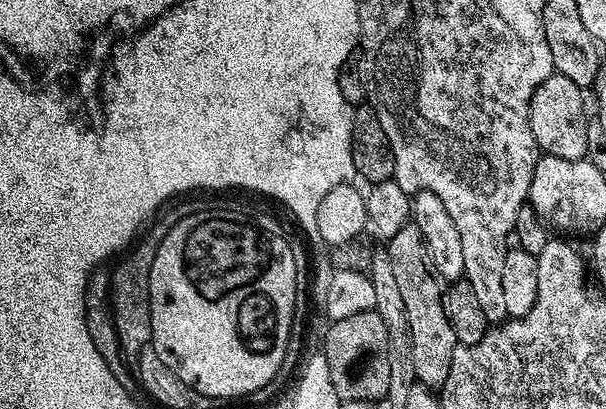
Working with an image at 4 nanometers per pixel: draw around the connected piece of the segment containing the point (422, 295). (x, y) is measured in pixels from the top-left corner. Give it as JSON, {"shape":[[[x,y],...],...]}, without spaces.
{"shape":[[[407,223],[399,232],[393,233],[393,237],[386,240],[385,249],[393,265],[401,301],[405,301],[405,313],[411,334],[413,373],[423,386],[441,389],[449,377],[449,369],[453,365],[453,353],[457,346],[453,325],[449,325],[443,308],[445,281],[441,273],[437,273],[437,265],[433,265],[425,241],[421,237],[421,229],[417,229],[415,223]]]}

